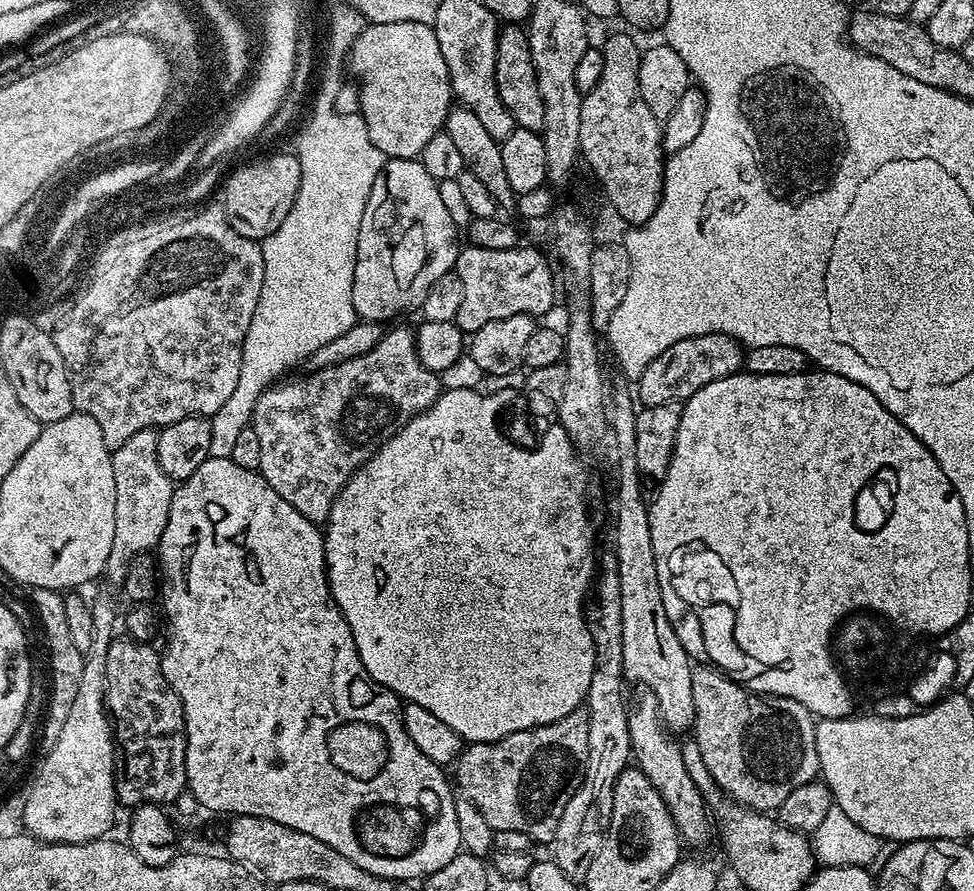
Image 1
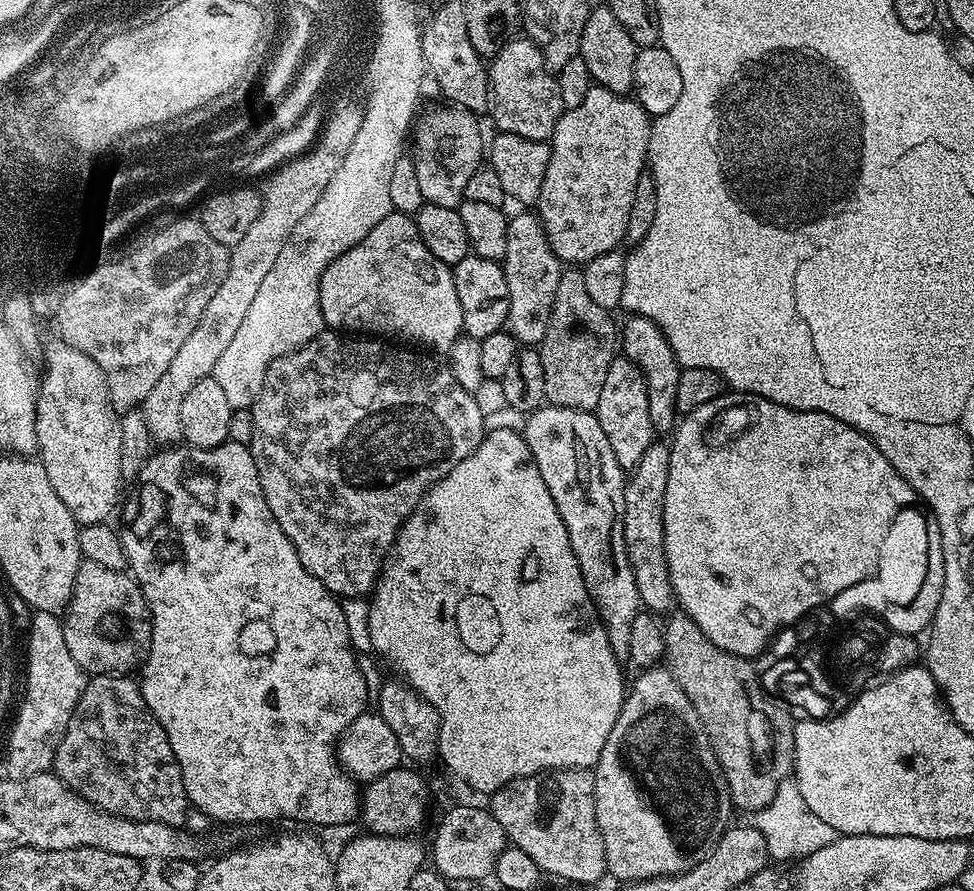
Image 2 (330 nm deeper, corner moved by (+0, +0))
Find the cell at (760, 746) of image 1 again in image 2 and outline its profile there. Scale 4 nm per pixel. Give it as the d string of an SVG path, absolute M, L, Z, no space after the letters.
M683 610L673 611L668 618L662 624L666 667L678 686L686 690L686 698L694 702L698 718L702 718L702 726L724 771L733 805L739 811L741 808L755 814L770 803L779 784L793 775L794 719L783 703L772 701L773 697L761 684L758 668L749 657L735 656L714 646L702 634L698 622Z

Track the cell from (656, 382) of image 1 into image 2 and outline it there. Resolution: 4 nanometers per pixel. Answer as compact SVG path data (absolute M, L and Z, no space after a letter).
M620 354L610 362L610 370L606 370L606 383L602 386L602 395L598 398L598 406L594 415L602 426L602 434L610 442L610 450L618 458L620 467L631 470L646 454L646 450L654 442L654 429L650 422L650 406L648 405L648 381L640 372L633 360Z

